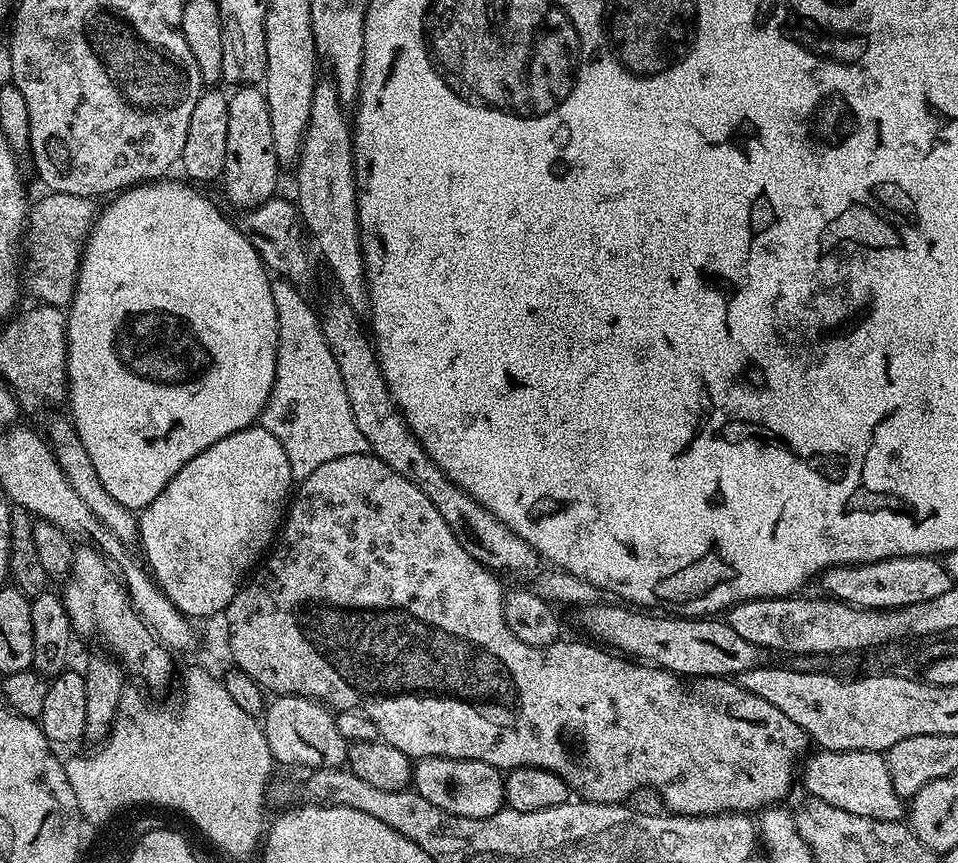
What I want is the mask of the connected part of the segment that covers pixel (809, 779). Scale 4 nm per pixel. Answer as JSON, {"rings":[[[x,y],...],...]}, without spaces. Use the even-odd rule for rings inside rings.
{"rings":[[[816,750],[816,753],[814,752],[802,764],[804,788],[811,799],[821,800],[830,806],[838,806],[846,810],[846,814],[858,814],[875,820],[903,821],[905,819],[905,801],[894,790],[894,782],[890,782],[888,761],[881,753],[866,750],[845,752]]]}

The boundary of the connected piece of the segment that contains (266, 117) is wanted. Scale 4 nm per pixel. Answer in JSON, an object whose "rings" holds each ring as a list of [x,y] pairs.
{"rings":[[[240,86],[228,96],[228,125],[226,126],[226,162],[222,185],[236,210],[257,208],[277,195],[276,183],[280,180],[282,165],[274,154],[274,134],[270,130],[270,110],[263,91],[256,86]]]}

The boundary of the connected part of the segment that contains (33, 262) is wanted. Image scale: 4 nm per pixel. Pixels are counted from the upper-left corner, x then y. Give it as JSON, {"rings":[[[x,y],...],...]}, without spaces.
{"rings":[[[48,192],[40,201],[35,201],[34,207],[28,213],[28,222],[26,225],[26,252],[28,248],[28,280],[26,276],[26,288],[37,296],[41,305],[53,304],[56,308],[67,309],[68,305],[72,302],[72,295],[76,289],[76,275],[80,273],[80,257],[84,255],[84,245],[88,243],[88,234],[92,230],[93,224],[96,223],[98,215],[98,204],[93,197],[79,196],[78,194],[62,194],[61,192]]]}

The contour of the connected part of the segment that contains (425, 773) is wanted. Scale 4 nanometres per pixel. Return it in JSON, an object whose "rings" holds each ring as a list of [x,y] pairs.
{"rings":[[[425,756],[415,761],[412,769],[414,791],[430,806],[438,806],[462,818],[486,818],[505,807],[504,776],[501,769],[486,762],[466,758],[446,758],[445,756]]]}

